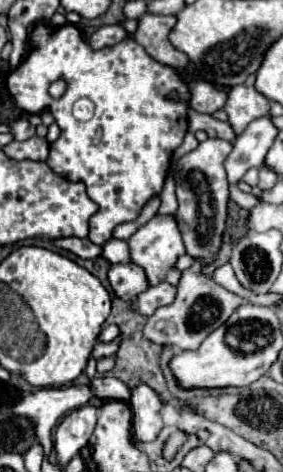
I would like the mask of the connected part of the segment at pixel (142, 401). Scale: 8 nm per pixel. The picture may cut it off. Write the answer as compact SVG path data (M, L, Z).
M139 383L131 389L129 407L133 413L133 437L137 441L153 441L163 429L163 403L159 395L145 383Z

